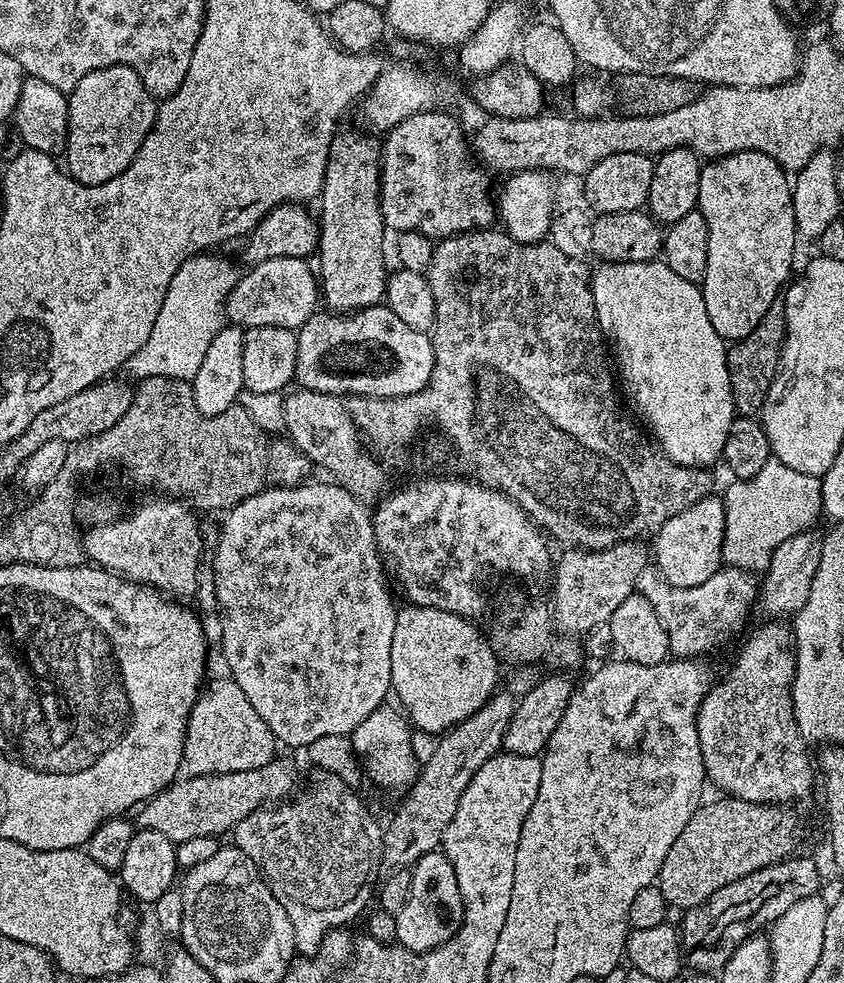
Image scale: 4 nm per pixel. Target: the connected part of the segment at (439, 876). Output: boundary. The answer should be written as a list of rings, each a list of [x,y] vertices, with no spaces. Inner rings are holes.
[[[442,850],[422,854],[411,869],[410,898],[406,898],[406,906],[396,913],[398,934],[396,944],[411,952],[429,952],[454,938],[464,921],[464,903],[462,890],[458,890],[458,878],[454,874],[454,866],[450,866],[450,858]]]

